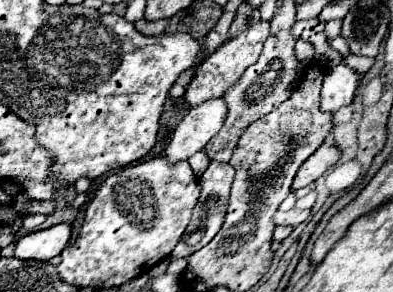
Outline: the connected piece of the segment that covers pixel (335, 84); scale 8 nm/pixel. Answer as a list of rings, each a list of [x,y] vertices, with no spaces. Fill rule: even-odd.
[[[344,63],[326,69],[322,81],[320,109],[328,113],[336,113],[340,107],[350,105],[358,85],[360,85],[360,75],[350,67],[346,67]]]

